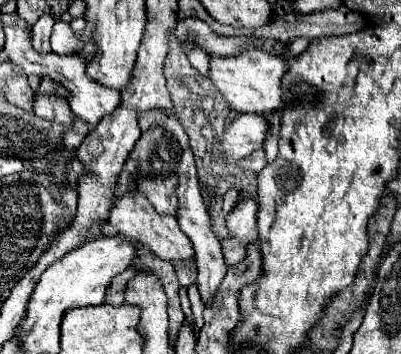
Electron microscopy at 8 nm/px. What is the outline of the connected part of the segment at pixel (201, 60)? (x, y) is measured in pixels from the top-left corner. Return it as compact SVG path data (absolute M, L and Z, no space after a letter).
M183 41L183 51L187 53L189 61L199 69L199 73L207 73L207 67L209 67L209 57L207 53L203 53L201 49L195 49L195 45L191 45L191 41Z

